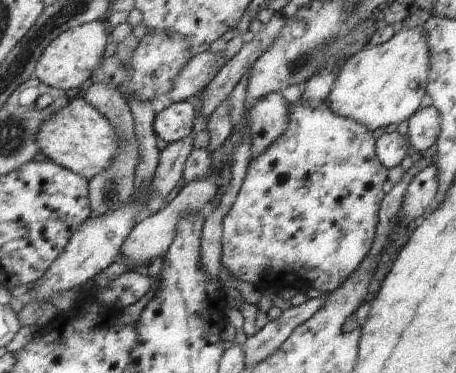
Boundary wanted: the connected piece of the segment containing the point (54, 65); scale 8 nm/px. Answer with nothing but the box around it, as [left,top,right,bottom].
[34,20,110,90]

